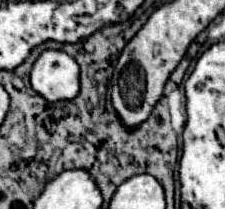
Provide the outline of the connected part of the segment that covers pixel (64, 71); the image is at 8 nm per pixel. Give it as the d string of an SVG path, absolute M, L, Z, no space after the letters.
M45 50L31 70L31 86L47 102L73 100L79 94L79 64L61 50Z

